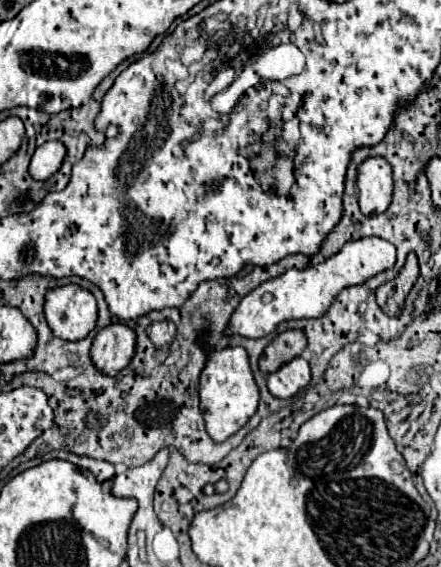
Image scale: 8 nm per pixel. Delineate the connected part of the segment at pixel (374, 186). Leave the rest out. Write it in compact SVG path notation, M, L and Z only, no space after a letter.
M369 157L357 169L359 207L363 215L383 213L391 203L393 177L387 159Z

